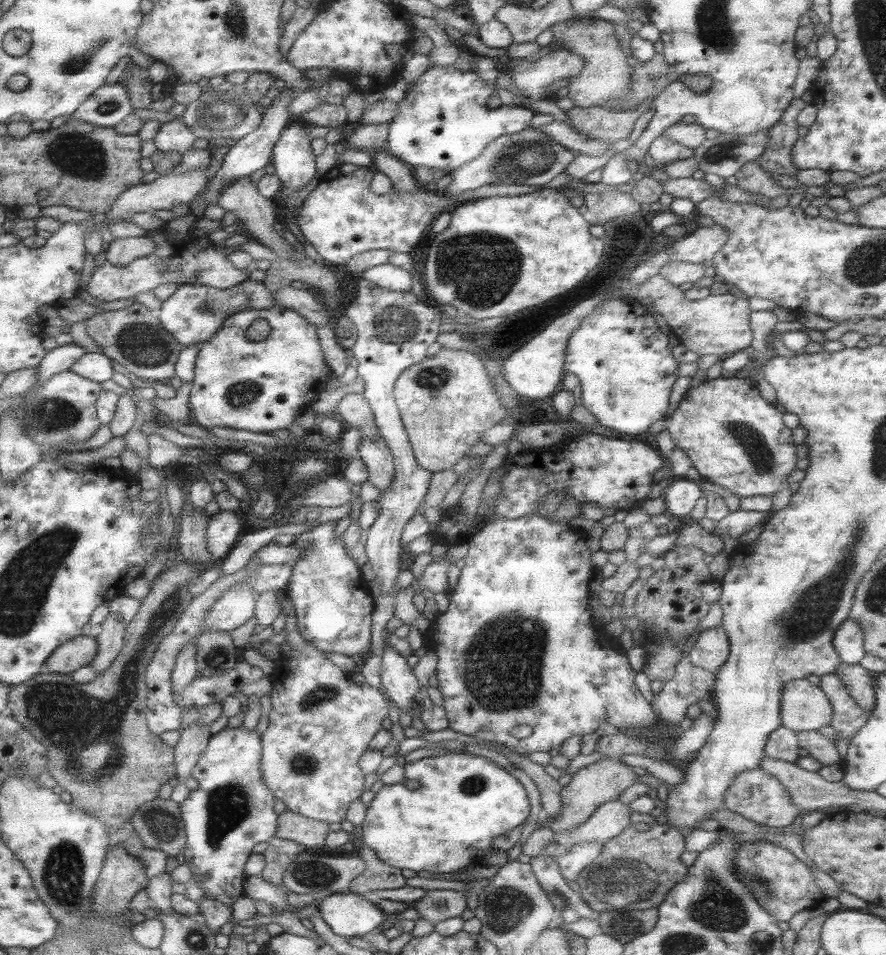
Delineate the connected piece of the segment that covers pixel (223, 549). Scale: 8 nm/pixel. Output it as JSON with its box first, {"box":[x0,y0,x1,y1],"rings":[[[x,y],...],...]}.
{"box":[207,511,242,559],"rings":[[[221,511],[212,514],[207,524],[207,549],[211,559],[226,557],[240,539],[242,520],[237,512]]]}

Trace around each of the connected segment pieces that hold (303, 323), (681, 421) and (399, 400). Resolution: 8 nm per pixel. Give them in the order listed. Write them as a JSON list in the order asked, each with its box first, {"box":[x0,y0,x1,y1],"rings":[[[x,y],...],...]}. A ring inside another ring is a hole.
[{"box":[189,305,333,434],"rings":[[[276,305],[267,309],[246,309],[226,317],[218,332],[201,346],[196,357],[189,407],[193,420],[204,429],[227,426],[256,434],[270,434],[273,430],[284,430],[294,423],[295,418],[312,404],[317,393],[327,389],[328,381],[333,376],[323,357],[316,327],[300,313]],[[258,318],[268,320],[270,333],[262,341],[250,341],[246,337],[246,330]]]},{"box":[666,376,797,498],"rings":[[[721,376],[705,381],[683,396],[674,414],[666,421],[666,430],[676,447],[686,452],[696,470],[706,481],[720,484],[738,498],[773,496],[786,487],[786,480],[796,469],[797,444],[793,443],[793,430],[784,425],[782,412],[760,396],[756,384],[738,377]]]},{"box":[393,349,509,472],"rings":[[[440,349],[435,355],[405,368],[396,380],[393,395],[416,460],[430,472],[452,469],[454,464],[470,452],[472,446],[481,441],[483,432],[509,416],[507,408],[500,403],[484,363],[468,350]]]}]

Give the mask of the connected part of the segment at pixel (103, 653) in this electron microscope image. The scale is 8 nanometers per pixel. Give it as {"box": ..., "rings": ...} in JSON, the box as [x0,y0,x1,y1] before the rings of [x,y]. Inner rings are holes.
{"box":[89,613,126,673],"rings":[[[110,613],[94,631],[98,651],[89,665],[96,672],[101,673],[108,669],[114,658],[121,652],[126,634],[126,625],[116,613]]]}

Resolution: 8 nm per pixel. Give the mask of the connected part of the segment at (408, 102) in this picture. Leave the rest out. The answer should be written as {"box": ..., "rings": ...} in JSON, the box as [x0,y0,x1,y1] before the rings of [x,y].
{"box":[386,65,535,174],"rings":[[[452,65],[430,66],[412,84],[407,86],[406,97],[398,103],[398,112],[388,123],[386,152],[412,168],[434,168],[450,174],[474,160],[482,150],[500,136],[516,134],[530,127],[535,112],[526,107],[502,105],[496,102],[497,87],[484,82],[474,70],[460,71]]]}

